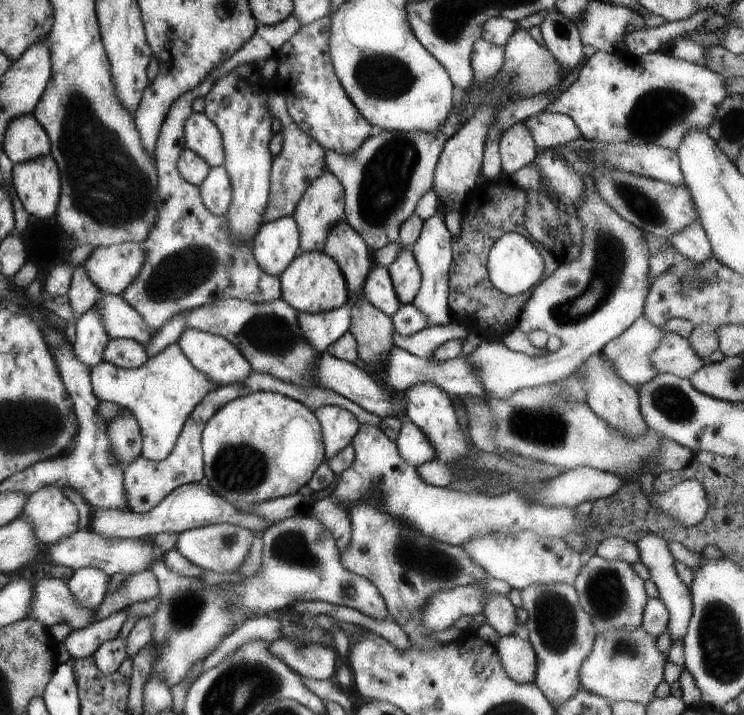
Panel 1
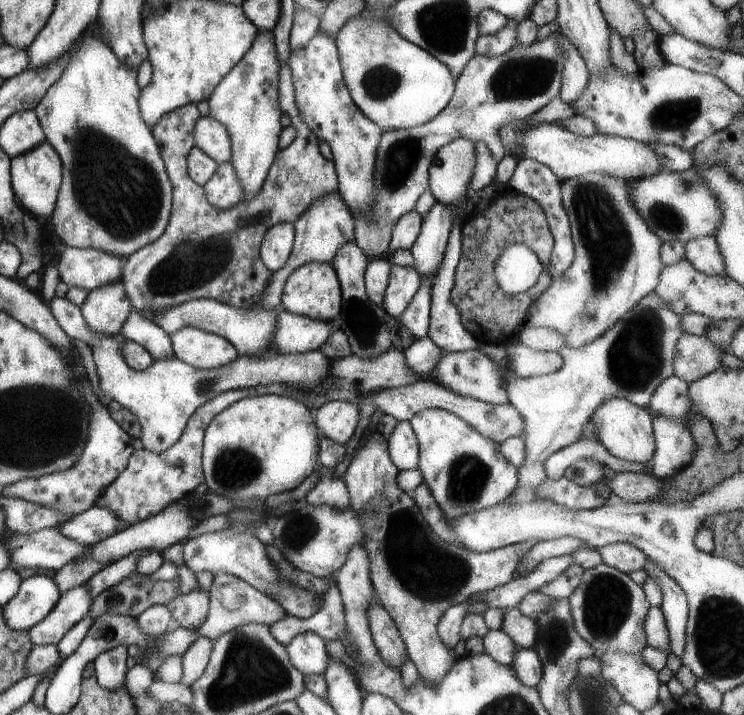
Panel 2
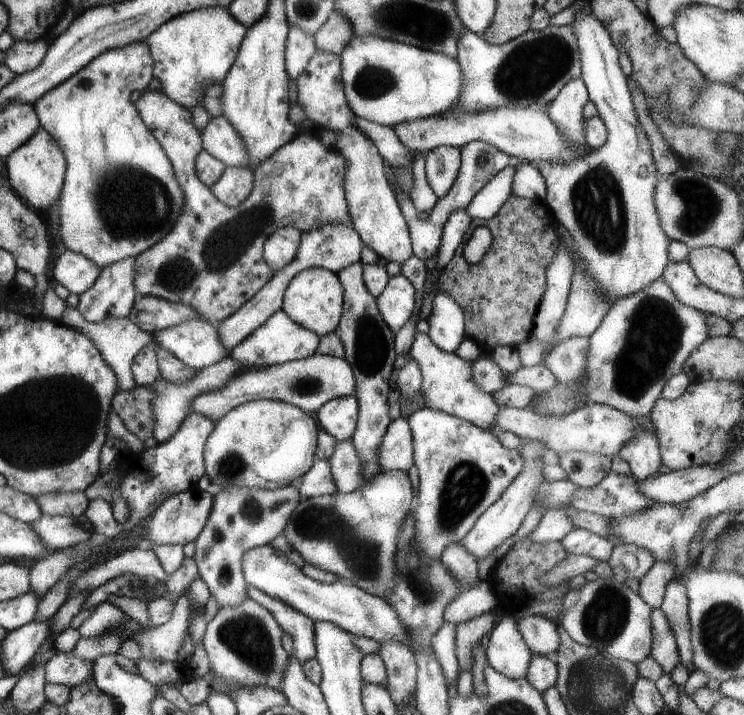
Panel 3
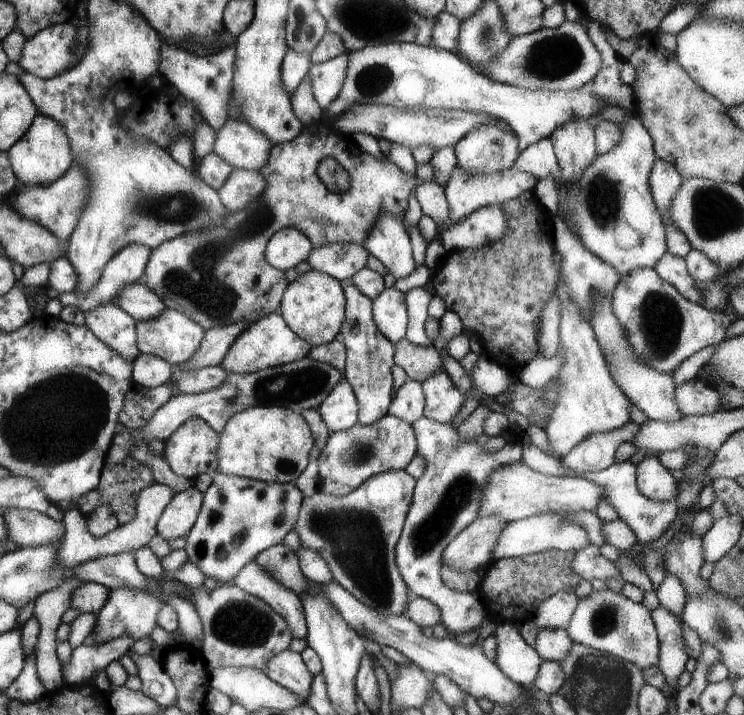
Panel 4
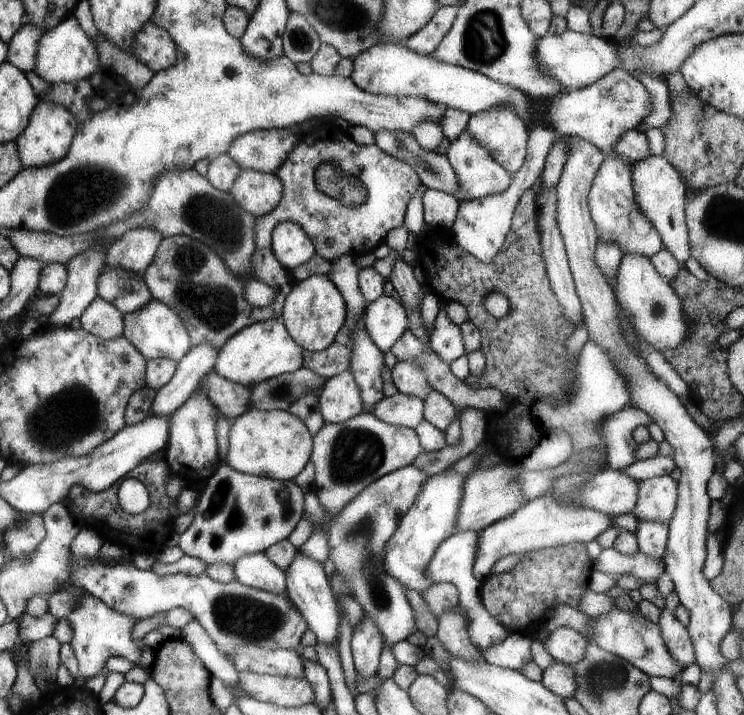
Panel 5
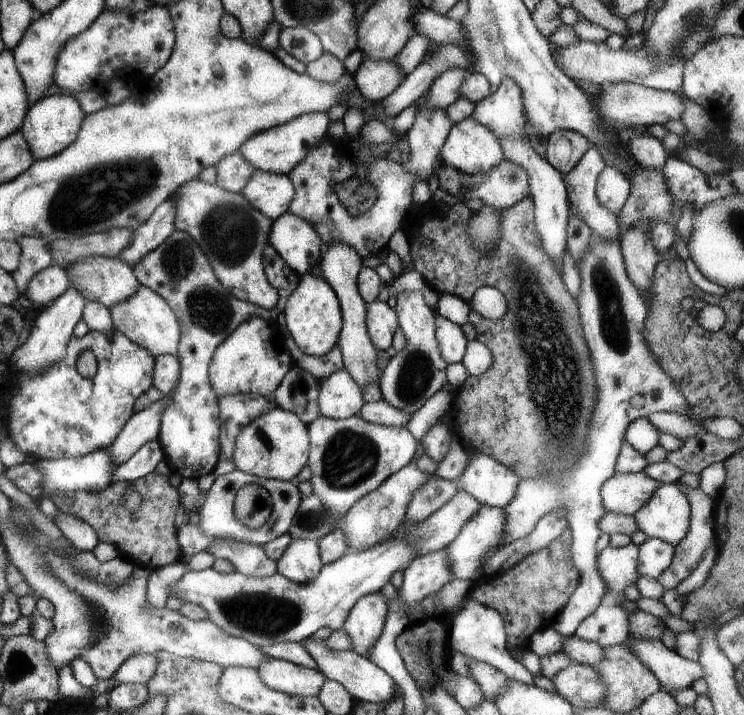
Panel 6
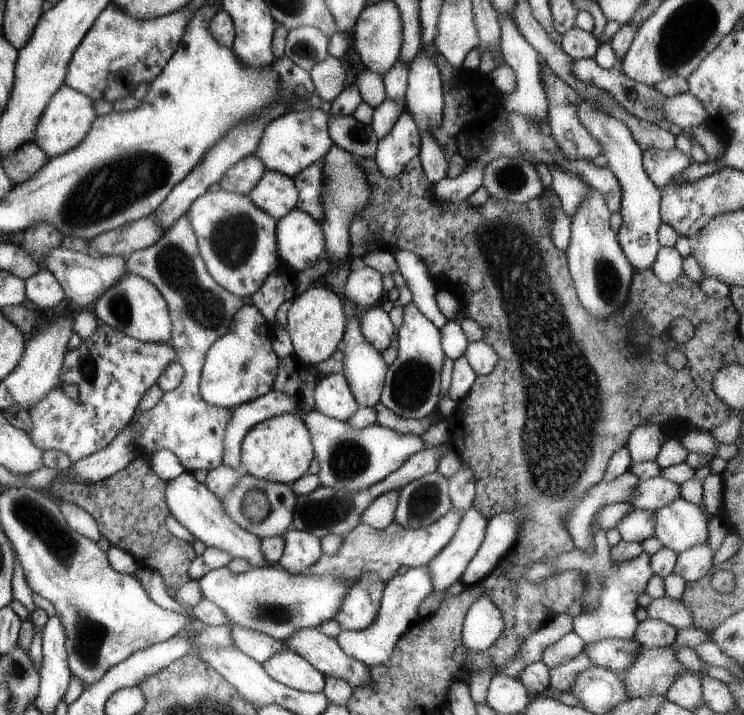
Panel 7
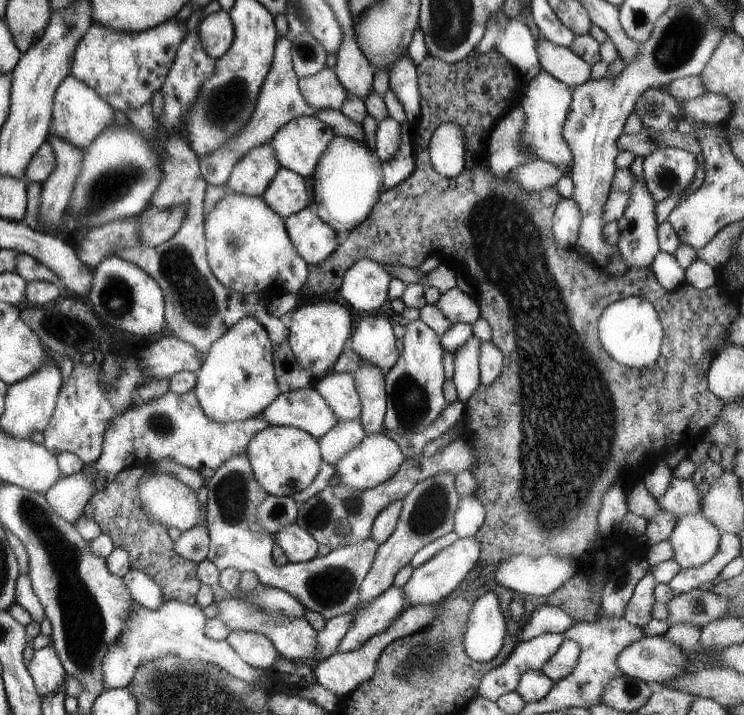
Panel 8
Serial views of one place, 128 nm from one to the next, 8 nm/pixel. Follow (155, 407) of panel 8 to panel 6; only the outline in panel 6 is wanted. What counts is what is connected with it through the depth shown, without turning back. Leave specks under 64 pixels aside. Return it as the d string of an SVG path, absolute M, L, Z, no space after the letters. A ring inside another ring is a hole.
M174 229L159 246L149 251L149 254L141 256L139 262L132 267L133 276L140 286L157 292L174 312L179 323L176 354L180 364L179 378L167 402L167 408L161 414L157 430L157 442L163 448L165 462L171 474L198 480L200 476L212 471L217 464L221 422L218 419L215 392L211 392L211 384L207 380L207 366L215 347L237 328L239 322L251 316L273 323L300 281L300 276L275 254L269 243L263 246L262 264L268 282L277 290L277 302L269 310L231 296L215 278L209 260L199 245L181 230Z

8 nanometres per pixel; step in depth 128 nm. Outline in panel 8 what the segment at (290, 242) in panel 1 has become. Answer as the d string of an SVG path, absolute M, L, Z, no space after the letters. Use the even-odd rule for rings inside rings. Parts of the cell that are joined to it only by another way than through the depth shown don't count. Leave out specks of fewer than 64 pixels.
M312 202L282 220L291 246L306 265L325 260L339 246L337 234L317 216Z

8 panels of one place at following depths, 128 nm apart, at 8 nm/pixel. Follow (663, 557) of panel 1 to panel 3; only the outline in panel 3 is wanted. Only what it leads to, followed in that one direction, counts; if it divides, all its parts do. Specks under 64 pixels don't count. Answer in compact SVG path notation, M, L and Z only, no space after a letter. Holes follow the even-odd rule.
M671 578L667 582L659 607L667 619L671 632L673 632L679 663L687 666L692 659L692 650L687 616L687 596L681 582L677 582L675 578Z

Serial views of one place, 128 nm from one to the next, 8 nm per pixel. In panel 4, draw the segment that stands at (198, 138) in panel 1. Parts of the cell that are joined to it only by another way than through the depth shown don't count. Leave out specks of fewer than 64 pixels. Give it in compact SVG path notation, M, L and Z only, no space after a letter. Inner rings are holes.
M226 119L215 131L211 150L233 168L259 172L267 162L273 144L261 132L243 121Z

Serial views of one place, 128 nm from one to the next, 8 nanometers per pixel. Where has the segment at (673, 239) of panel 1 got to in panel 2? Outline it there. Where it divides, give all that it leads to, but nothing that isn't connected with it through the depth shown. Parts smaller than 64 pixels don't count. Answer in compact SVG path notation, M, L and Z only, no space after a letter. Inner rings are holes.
M713 235L700 236L695 240L682 243L684 257L691 263L697 272L703 272L707 276L726 276L723 268L723 258L719 254L717 242Z

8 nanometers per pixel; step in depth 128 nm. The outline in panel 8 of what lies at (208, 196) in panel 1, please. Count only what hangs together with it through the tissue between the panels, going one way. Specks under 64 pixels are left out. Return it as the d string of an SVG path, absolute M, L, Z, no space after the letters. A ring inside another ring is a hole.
M279 168L271 180L271 184L261 194L261 200L277 216L287 218L311 203L311 196L307 196L307 188L303 177L291 170Z

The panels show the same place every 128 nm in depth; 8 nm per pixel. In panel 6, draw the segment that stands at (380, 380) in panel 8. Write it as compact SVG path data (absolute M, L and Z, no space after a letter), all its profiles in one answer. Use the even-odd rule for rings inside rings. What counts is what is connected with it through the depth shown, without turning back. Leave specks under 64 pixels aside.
M331 242L329 246L321 249L321 255L317 267L322 272L322 278L333 289L337 295L341 309L341 330L337 337L337 348L343 357L343 370L351 376L351 380L361 388L378 380L381 372L377 370L377 350L371 342L365 326L366 302L359 296L357 290L356 276L361 270L360 256L349 246L337 242Z

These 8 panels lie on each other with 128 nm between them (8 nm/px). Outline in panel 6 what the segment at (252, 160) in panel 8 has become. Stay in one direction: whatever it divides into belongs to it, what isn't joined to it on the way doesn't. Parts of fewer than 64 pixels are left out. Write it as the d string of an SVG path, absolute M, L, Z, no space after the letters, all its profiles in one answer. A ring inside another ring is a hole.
M235 151L221 158L214 164L216 170L215 184L224 191L240 193L253 172L239 152Z

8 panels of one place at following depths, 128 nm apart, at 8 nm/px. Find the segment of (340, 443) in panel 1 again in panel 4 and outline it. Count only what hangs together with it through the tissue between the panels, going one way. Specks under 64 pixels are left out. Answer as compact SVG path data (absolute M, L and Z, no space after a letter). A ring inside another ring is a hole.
M341 378L317 410L330 433L347 430L357 423L357 401L347 380Z

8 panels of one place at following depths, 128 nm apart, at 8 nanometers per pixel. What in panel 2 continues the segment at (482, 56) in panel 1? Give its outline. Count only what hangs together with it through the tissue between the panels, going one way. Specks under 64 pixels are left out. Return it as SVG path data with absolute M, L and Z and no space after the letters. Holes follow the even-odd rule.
M507 18L505 26L501 26L501 30L497 30L495 34L479 35L475 39L474 50L481 56L499 56L507 52L516 44L517 23L517 20Z

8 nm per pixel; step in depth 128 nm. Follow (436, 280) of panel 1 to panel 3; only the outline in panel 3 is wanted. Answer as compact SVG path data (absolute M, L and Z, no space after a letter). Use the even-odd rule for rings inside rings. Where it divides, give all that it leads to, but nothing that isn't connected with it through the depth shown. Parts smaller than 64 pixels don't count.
M477 140L460 146L459 154L461 155L461 164L459 166L459 172L457 172L457 178L453 181L447 194L445 194L443 198L438 198L437 202L435 202L435 206L427 212L427 218L425 218L425 220L417 218L418 211L413 206L407 194L393 192L393 190L395 190L395 188L393 188L393 182L391 182L391 178L393 178L393 167L387 161L383 162L383 172L385 172L385 176L387 177L389 188L391 188L391 192L399 205L399 210L401 210L403 218L407 223L408 234L412 246L412 255L421 258L423 261L429 260L431 256L437 254L439 242L441 242L443 224L444 222L447 222L447 218L449 218L451 212L455 212L457 208L465 208L477 190L483 188L493 176L501 169L504 169L507 166L507 160L509 160L509 156L503 154L501 150L497 150L495 146Z

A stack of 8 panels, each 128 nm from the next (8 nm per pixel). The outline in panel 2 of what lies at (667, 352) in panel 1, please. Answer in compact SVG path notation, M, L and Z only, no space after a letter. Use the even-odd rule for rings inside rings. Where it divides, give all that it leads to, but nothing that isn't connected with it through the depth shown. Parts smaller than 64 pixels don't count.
M685 334L673 346L673 375L686 383L703 378L722 366L725 353L704 336Z

